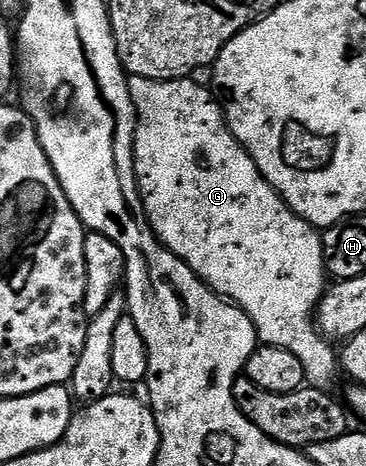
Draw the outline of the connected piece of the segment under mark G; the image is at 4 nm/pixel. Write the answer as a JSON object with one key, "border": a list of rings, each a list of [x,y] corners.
{"border":[[[129,77],[128,82],[129,94],[137,109],[137,124],[133,131],[133,174],[137,176],[137,192],[141,195],[141,206],[145,208],[145,220],[148,221],[153,234],[165,248],[171,250],[179,259],[183,259],[183,263],[187,263],[187,267],[191,267],[191,271],[195,271],[195,275],[200,281],[204,281],[214,293],[224,297],[227,301],[232,301],[249,316],[257,332],[257,340],[261,345],[270,345],[279,347],[283,351],[291,351],[291,355],[295,355],[295,359],[299,359],[299,363],[303,363],[306,382],[312,388],[329,393],[332,390],[333,376],[339,373],[339,357],[335,349],[333,353],[332,347],[329,346],[332,344],[318,332],[311,322],[317,303],[327,288],[321,233],[314,226],[307,224],[302,217],[297,217],[289,209],[287,202],[265,182],[265,176],[258,171],[249,152],[233,138],[233,132],[225,123],[222,106],[218,104],[214,94],[206,86],[197,85],[192,79],[148,81],[142,77]]]}

